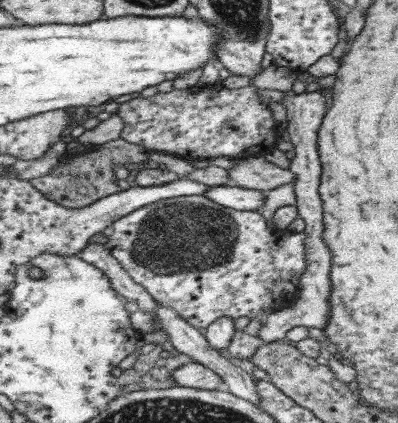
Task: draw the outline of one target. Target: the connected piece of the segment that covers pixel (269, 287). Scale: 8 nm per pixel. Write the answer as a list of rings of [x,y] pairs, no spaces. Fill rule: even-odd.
[[[205,194],[190,195],[185,197],[174,197],[171,199],[162,200],[160,202],[142,207],[140,210],[126,215],[119,221],[113,224],[113,236],[108,240],[112,248],[112,253],[118,257],[122,265],[130,271],[130,275],[136,279],[140,284],[144,285],[154,298],[159,303],[176,307],[180,311],[180,315],[184,315],[192,325],[198,328],[210,328],[212,323],[220,320],[220,317],[228,316],[234,319],[248,316],[251,319],[257,319],[262,310],[271,310],[270,314],[274,311],[281,311],[294,305],[295,300],[301,296],[303,292],[304,273],[308,272],[308,245],[307,245],[307,232],[295,234],[288,229],[274,230],[268,222],[268,218],[260,210],[258,211],[243,211],[228,208],[214,200],[210,200]]]

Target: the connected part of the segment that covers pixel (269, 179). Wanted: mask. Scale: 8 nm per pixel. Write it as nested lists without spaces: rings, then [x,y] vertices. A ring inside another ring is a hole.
[[[266,155],[245,157],[245,162],[232,167],[229,172],[232,186],[262,191],[294,183],[298,178],[292,170],[285,170],[270,162]]]

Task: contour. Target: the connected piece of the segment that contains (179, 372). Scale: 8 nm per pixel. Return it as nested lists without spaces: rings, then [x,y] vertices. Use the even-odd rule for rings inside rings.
[[[196,361],[180,366],[172,372],[172,377],[180,387],[200,388],[204,390],[227,389],[225,378],[214,369]]]

